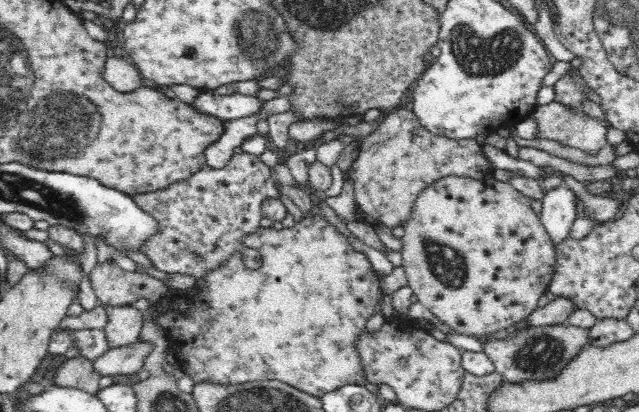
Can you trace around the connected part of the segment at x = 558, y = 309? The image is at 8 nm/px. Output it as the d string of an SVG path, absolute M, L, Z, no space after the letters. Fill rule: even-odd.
M557 297L545 307L537 307L524 321L527 327L546 327L563 325L567 318L576 310L573 301L567 297Z

